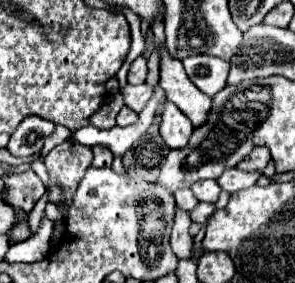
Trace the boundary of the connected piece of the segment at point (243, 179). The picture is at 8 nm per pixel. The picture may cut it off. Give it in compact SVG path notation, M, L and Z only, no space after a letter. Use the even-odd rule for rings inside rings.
M229 168L229 170L225 170L225 172L217 178L217 184L219 184L225 192L235 194L235 192L239 192L239 190L243 190L243 188L253 186L253 184L257 182L257 178L259 178L259 172L241 172L239 168Z

